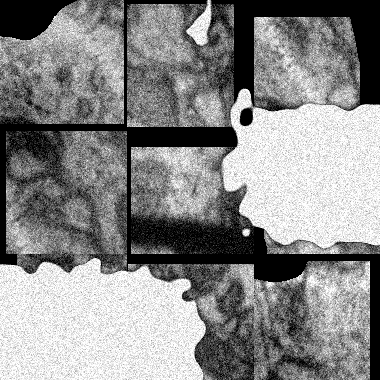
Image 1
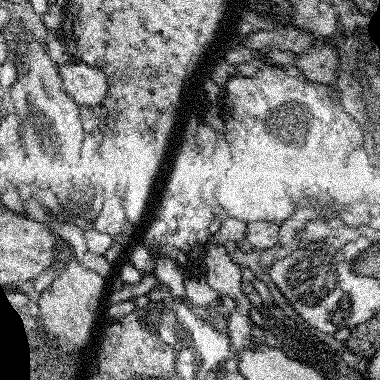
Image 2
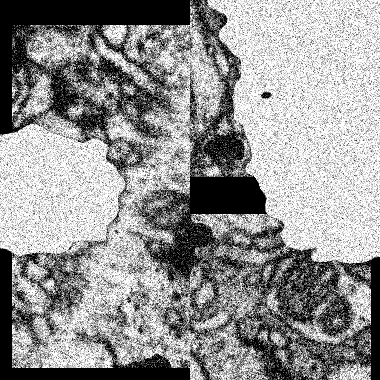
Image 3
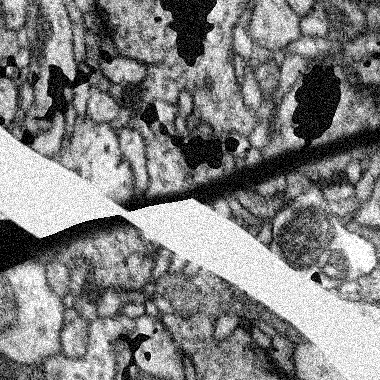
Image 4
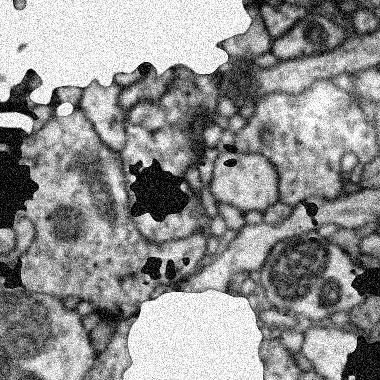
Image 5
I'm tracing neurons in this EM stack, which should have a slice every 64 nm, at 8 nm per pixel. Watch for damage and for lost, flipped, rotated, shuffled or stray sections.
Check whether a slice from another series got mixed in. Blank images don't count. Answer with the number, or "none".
none

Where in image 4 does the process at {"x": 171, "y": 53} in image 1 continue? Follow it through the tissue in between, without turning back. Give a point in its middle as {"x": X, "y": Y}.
{"x": 14, "y": 308}

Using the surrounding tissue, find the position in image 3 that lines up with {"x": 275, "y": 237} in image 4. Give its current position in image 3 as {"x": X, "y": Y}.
{"x": 270, "y": 285}

